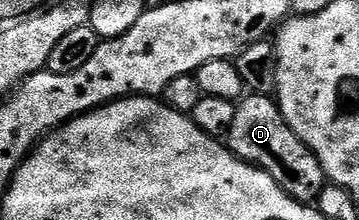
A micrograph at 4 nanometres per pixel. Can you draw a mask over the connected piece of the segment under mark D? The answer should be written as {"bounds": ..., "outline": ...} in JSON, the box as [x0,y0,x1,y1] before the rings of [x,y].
{"bounds":[228,95,328,202],"outline":[[[246,95],[237,102],[236,119],[232,119],[232,127],[228,134],[228,148],[250,165],[257,165],[288,195],[298,201],[317,202],[320,191],[328,183],[326,173],[320,167],[320,159],[307,145],[288,127],[284,115],[278,109],[278,102],[270,95]]]}

